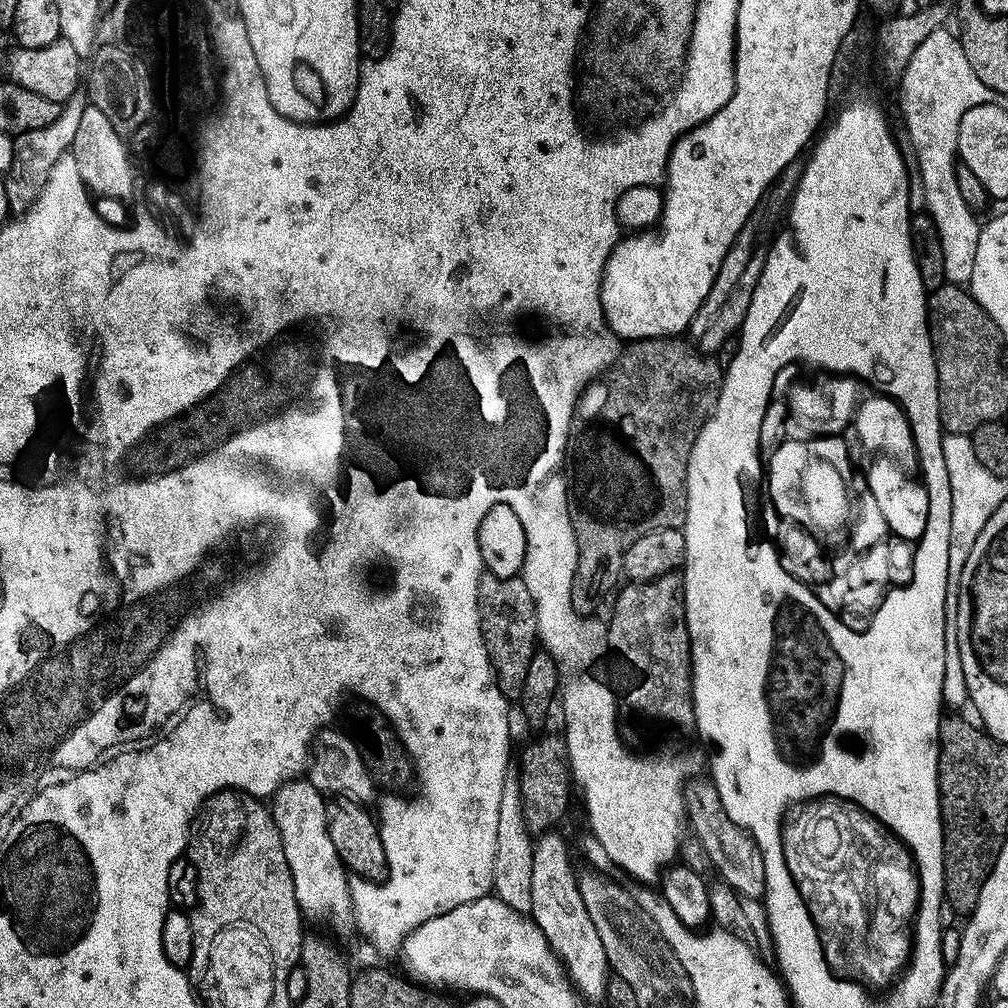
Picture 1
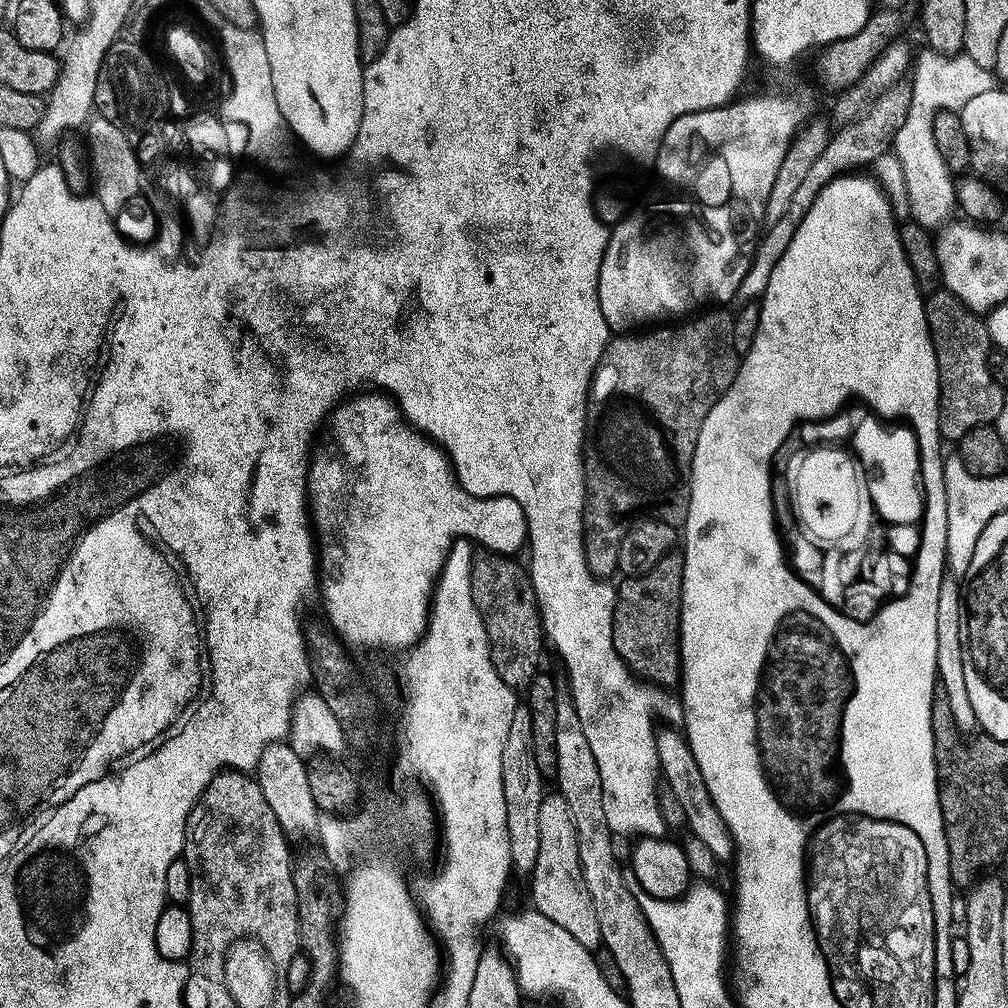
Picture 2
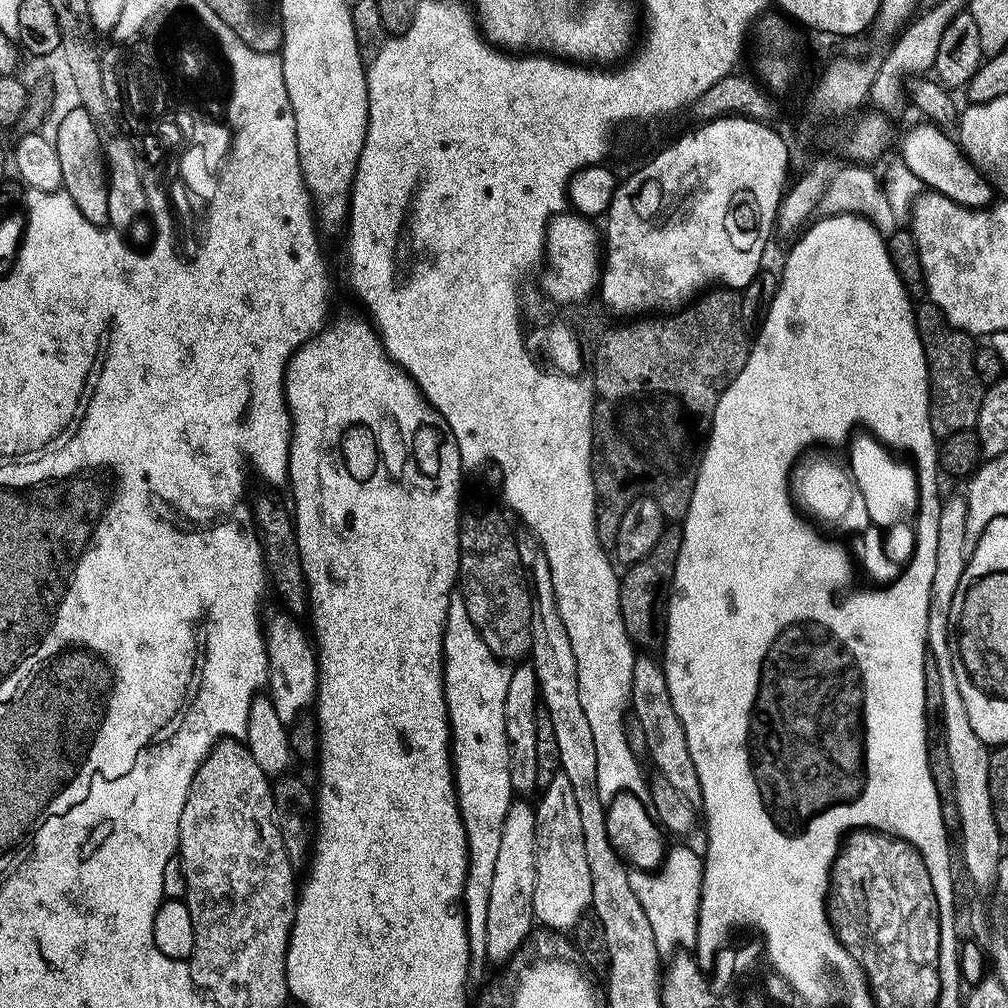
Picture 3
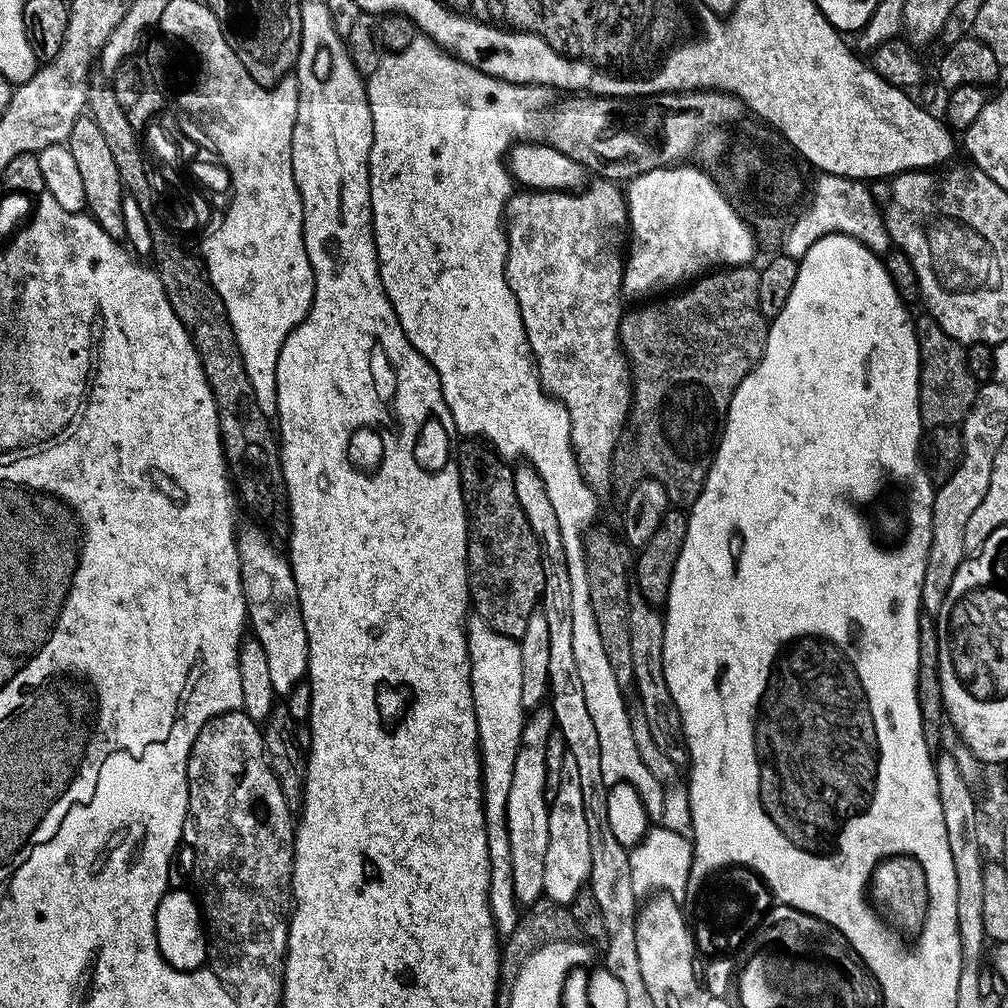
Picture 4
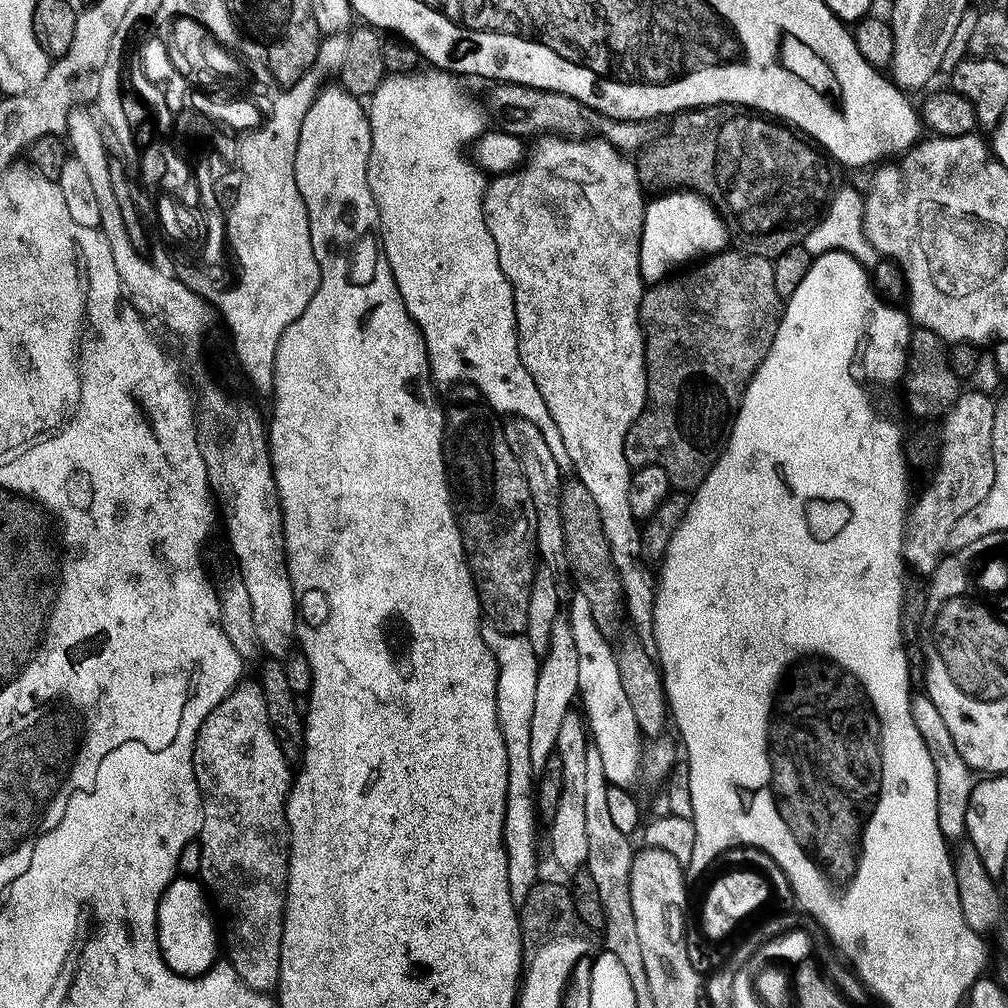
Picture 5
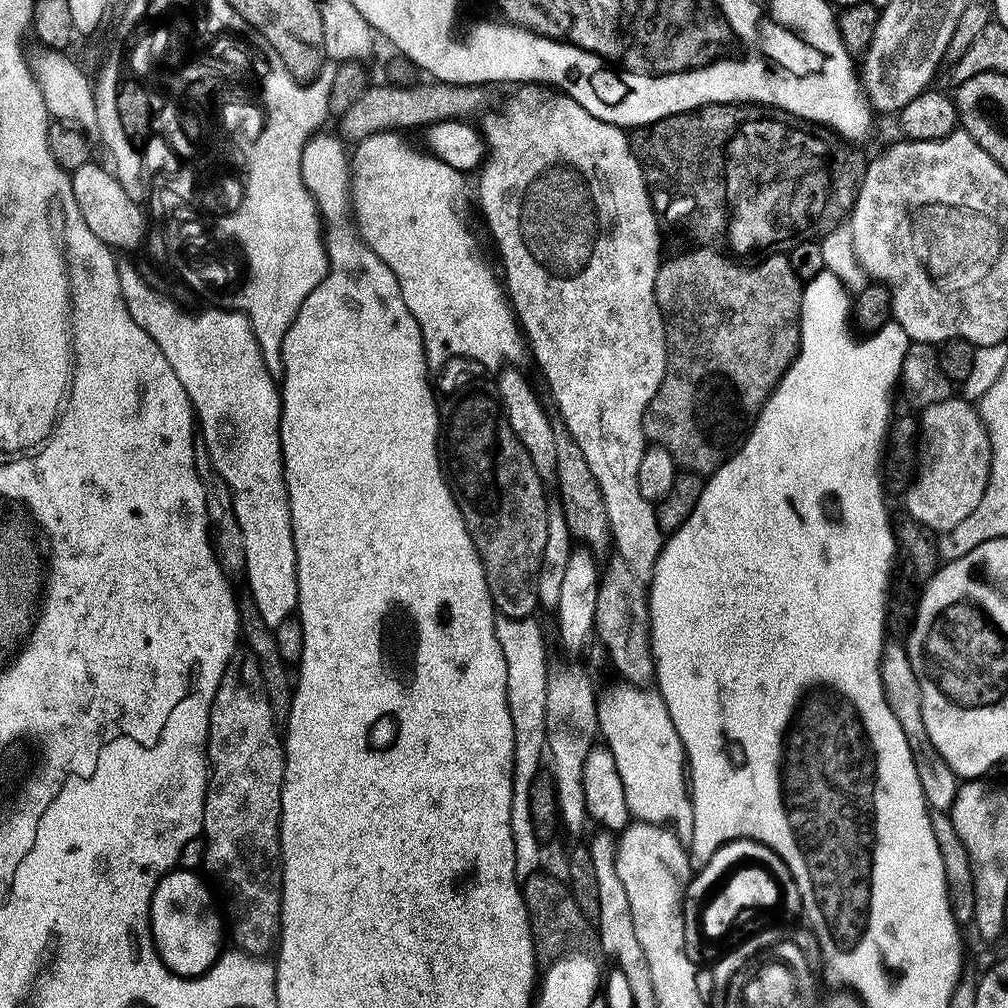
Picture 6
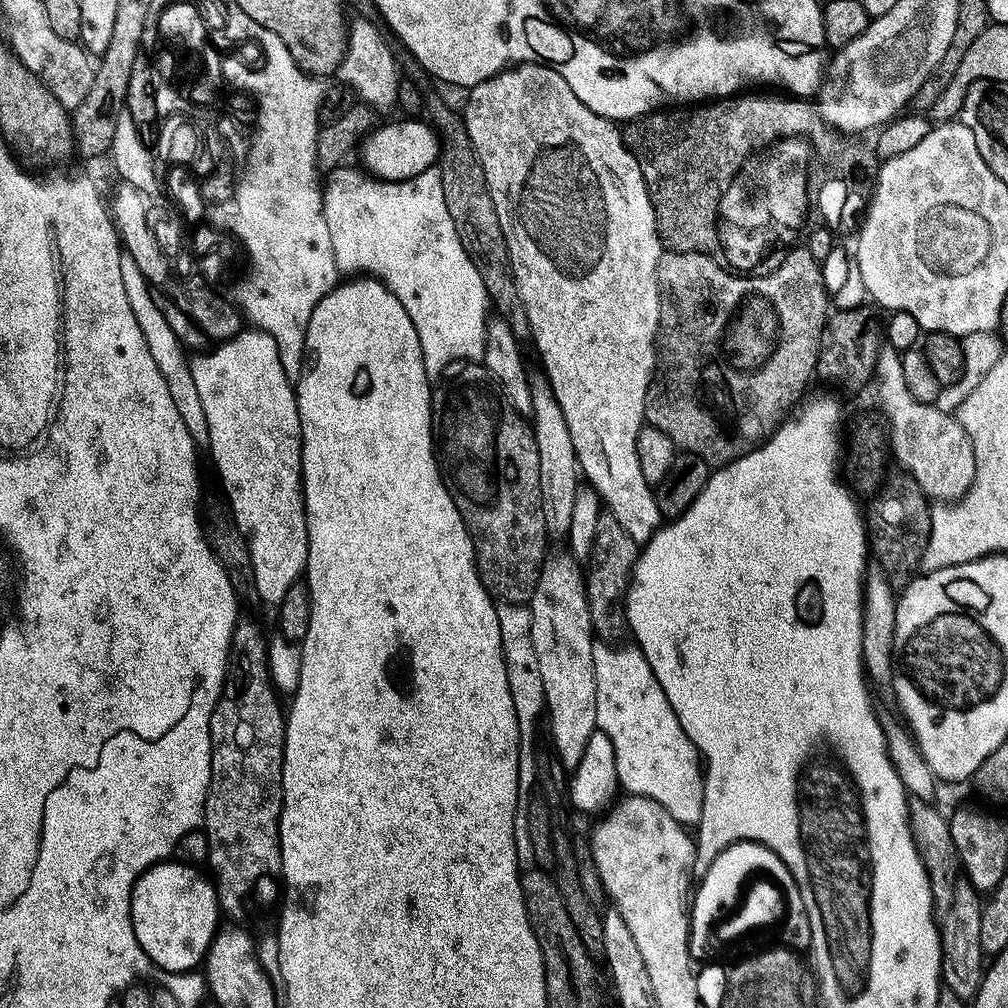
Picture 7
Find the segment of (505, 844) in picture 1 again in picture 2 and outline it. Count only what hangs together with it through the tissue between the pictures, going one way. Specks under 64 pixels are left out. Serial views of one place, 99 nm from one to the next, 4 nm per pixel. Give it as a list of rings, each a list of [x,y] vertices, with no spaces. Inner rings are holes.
[[[517,706],[514,716],[510,718],[510,730],[506,730],[505,745],[502,746],[501,773],[502,773],[502,792],[506,807],[506,826],[507,838],[510,842],[510,852],[512,867],[517,875],[531,875],[536,865],[538,856],[538,811],[541,806],[541,798],[544,795],[542,783],[544,777],[538,770],[537,762],[534,760],[532,742],[534,738],[533,730],[530,726],[530,710],[527,706]]]

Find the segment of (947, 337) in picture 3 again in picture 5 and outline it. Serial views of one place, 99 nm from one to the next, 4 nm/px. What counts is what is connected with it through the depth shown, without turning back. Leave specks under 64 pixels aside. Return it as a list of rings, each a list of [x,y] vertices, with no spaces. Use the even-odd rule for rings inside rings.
[[[919,326],[911,329],[910,355],[902,388],[906,393],[907,411],[909,408],[917,416],[915,418],[917,421],[932,422],[947,416],[960,397],[962,391],[960,376],[956,373],[951,358],[948,357],[948,348],[946,341],[938,334],[934,334],[934,330],[926,330]]]

